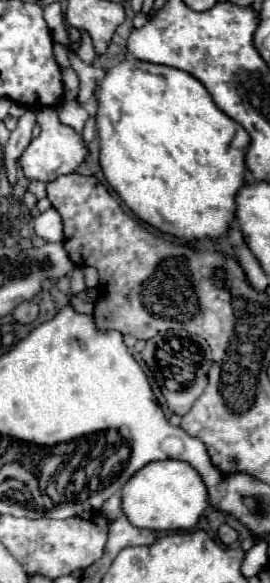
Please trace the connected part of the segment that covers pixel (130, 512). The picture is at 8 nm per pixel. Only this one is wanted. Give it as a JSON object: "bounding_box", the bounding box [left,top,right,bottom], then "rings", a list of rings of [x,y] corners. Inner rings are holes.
{"bounding_box":[122,460,208,530],"rings":[[[162,460],[140,468],[122,488],[122,510],[136,528],[148,530],[190,530],[208,504],[206,486],[200,474],[186,462]]]}

